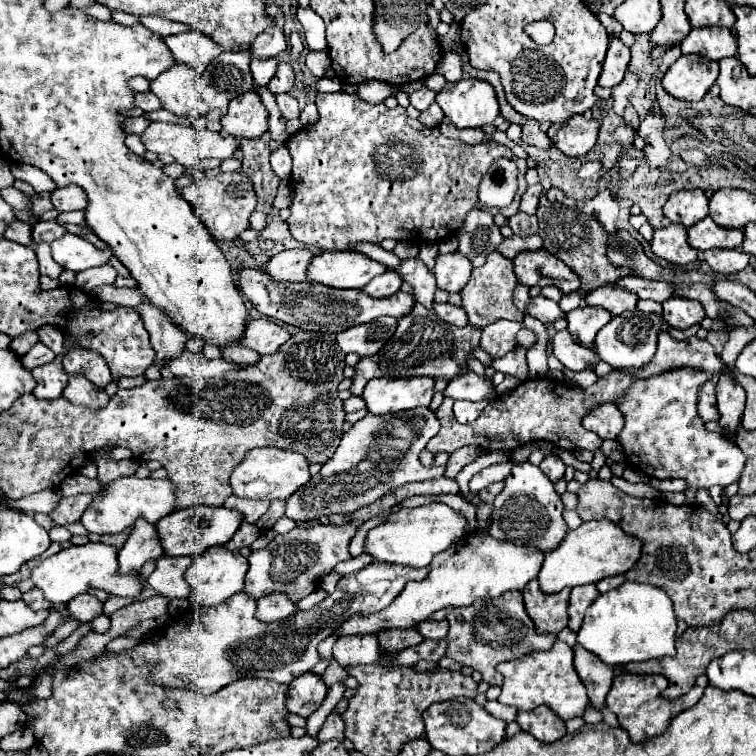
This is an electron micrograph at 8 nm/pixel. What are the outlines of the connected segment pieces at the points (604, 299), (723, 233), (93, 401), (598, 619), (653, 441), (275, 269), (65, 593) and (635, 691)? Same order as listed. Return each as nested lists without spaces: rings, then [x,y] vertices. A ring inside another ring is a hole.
[[[600,286],[592,292],[586,294],[586,304],[588,306],[602,306],[606,308],[612,316],[618,316],[626,310],[634,310],[638,296],[634,296],[632,292],[624,290],[624,288],[614,288],[614,286]]]
[[[710,216],[688,228],[688,244],[696,250],[710,248],[738,248],[744,240],[742,230],[722,228]]]
[[[70,376],[68,386],[64,388],[64,396],[74,402],[74,404],[82,404],[82,406],[102,406],[108,400],[108,394],[98,388],[96,384],[92,384],[88,378],[84,376]]]
[[[624,582],[620,588],[600,594],[586,610],[578,642],[586,650],[594,652],[602,662],[616,666],[674,654],[674,634],[676,616],[666,592],[650,584]]]
[[[680,368],[670,370],[648,380],[636,380],[630,386],[626,398],[618,402],[618,408],[626,420],[622,434],[618,436],[624,448],[626,460],[640,472],[658,480],[684,478],[688,482],[686,496],[694,504],[696,488],[710,488],[714,484],[728,486],[738,482],[746,456],[718,432],[708,432],[702,418],[696,412],[698,388],[708,380],[704,372]]]
[[[308,250],[280,252],[268,260],[266,274],[276,282],[304,282],[312,256],[314,254]]]
[[[88,542],[84,546],[70,546],[68,550],[60,550],[58,554],[40,560],[40,564],[32,570],[32,582],[36,588],[40,588],[48,602],[52,604],[66,604],[74,596],[88,592],[90,588],[100,588],[114,596],[126,596],[134,598],[140,594],[142,584],[138,576],[118,576],[118,560],[116,560],[116,548],[106,546],[102,542],[94,544]]]
[[[620,672],[614,678],[614,684],[606,696],[606,706],[618,716],[620,726],[628,732],[632,742],[644,742],[648,738],[660,736],[662,732],[666,732],[670,720],[680,714],[682,710],[690,708],[694,702],[698,702],[704,694],[704,688],[700,688],[698,684],[686,694],[680,696],[678,700],[666,700],[662,696],[662,692],[666,690],[668,682],[664,676],[660,674],[628,674],[628,672]],[[650,708],[650,710],[648,710]],[[656,708],[656,710],[654,710]]]

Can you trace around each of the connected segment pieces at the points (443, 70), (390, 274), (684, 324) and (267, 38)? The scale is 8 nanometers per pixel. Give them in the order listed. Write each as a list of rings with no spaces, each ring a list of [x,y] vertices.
[[[444,52],[442,60],[438,62],[438,68],[436,68],[438,74],[442,74],[448,82],[456,82],[462,78],[462,60],[456,52]]]
[[[386,270],[384,274],[372,278],[370,284],[364,286],[364,292],[374,298],[384,298],[396,294],[400,290],[400,284],[402,284],[402,276],[398,276],[396,270]]]
[[[672,296],[670,300],[664,302],[664,312],[662,318],[666,320],[668,326],[686,330],[690,326],[696,326],[704,320],[704,308],[698,300],[688,300],[688,298],[678,298]]]
[[[278,26],[266,28],[252,44],[252,54],[266,58],[266,56],[278,56],[286,48],[286,36],[284,30]]]

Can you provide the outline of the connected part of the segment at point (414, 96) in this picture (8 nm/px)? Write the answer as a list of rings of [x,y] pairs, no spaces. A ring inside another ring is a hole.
[[[422,86],[418,92],[412,92],[408,98],[410,98],[410,104],[412,104],[416,110],[424,112],[424,110],[428,110],[428,108],[434,104],[436,92],[430,90],[430,88],[426,88],[426,86]]]

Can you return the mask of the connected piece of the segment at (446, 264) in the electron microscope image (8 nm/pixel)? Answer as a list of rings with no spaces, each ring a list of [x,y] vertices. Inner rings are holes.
[[[458,252],[436,256],[434,276],[436,276],[438,288],[442,290],[448,290],[448,292],[462,290],[470,278],[470,272],[472,272],[470,260]]]

